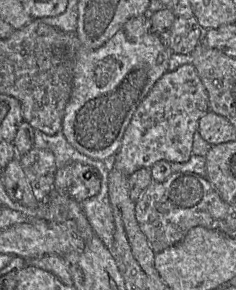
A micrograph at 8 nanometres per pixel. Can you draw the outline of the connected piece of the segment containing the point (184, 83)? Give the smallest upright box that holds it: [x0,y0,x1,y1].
[109,64,208,176]

